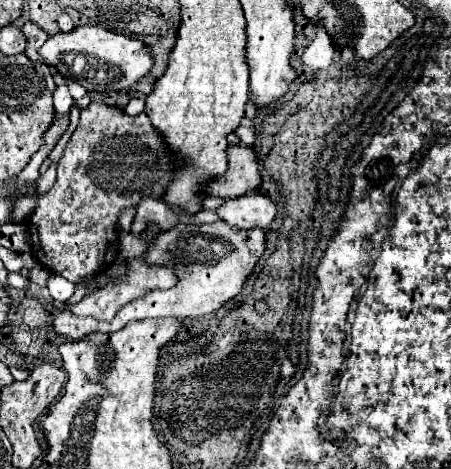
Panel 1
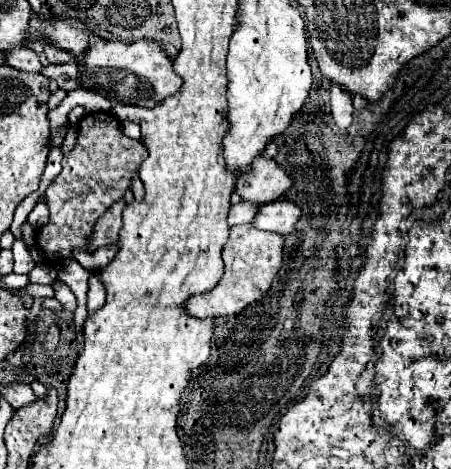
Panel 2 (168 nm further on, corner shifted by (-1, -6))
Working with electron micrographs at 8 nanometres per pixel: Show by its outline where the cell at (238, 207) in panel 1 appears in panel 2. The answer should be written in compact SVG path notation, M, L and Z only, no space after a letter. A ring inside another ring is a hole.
M276 200L270 204L260 206L258 216L254 218L254 226L258 230L270 230L278 234L290 234L296 228L296 222L300 220L302 210L290 202L290 200Z

